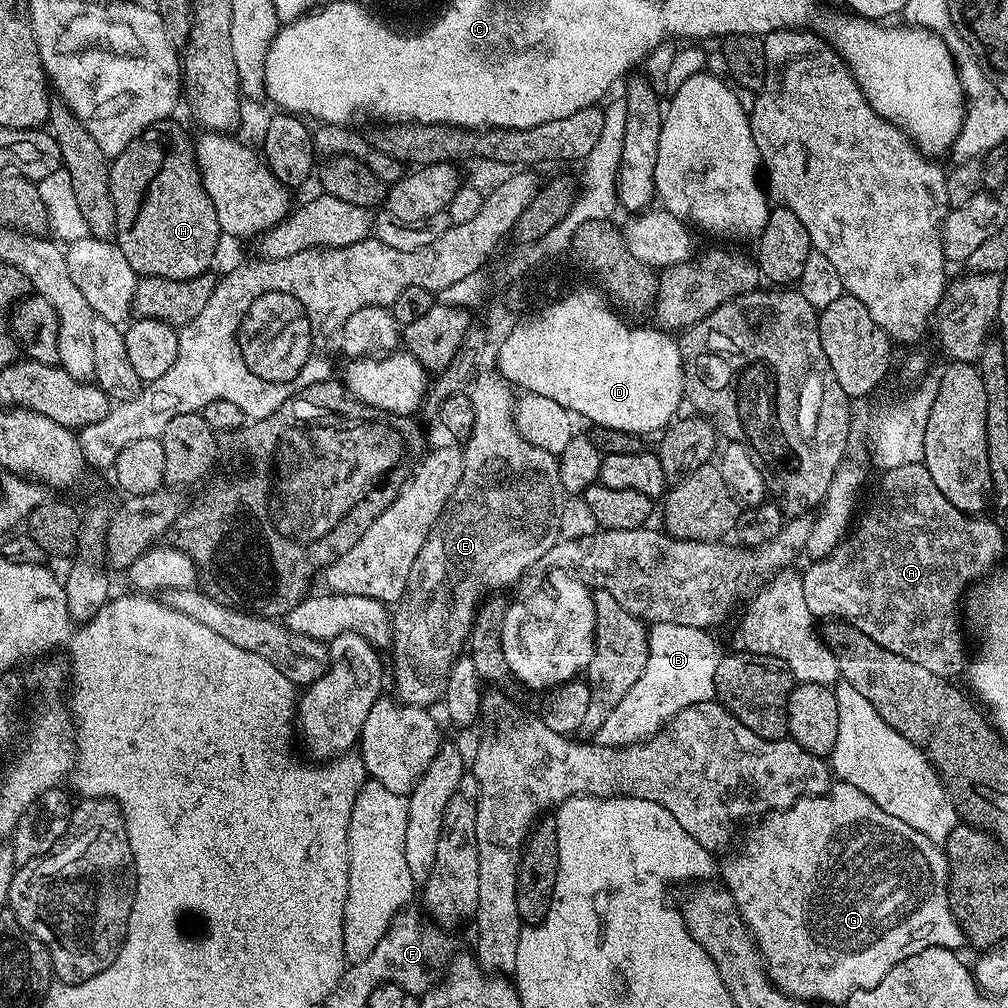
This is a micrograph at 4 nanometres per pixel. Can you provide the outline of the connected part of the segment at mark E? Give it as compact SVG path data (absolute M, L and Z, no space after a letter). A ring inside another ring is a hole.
M499 374L484 375L477 375L470 388L474 426L462 448L462 482L458 482L451 503L434 522L422 550L418 550L408 590L390 620L390 649L396 659L395 695L401 704L428 708L443 697L450 670L465 651L476 610L486 594L504 590L500 588L511 584L519 585L562 536L560 527L564 524L566 493L560 485L560 461L553 453L542 450L542 446L534 446L522 438L517 430L513 385Z

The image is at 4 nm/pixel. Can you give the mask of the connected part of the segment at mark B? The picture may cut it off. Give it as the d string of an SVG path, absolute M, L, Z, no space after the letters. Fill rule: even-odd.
M674 622L653 624L648 628L648 657L642 678L630 686L626 698L610 710L610 718L602 722L598 733L599 743L605 746L639 744L655 736L673 716L686 706L712 700L716 694L714 674L722 649L703 628L674 626Z

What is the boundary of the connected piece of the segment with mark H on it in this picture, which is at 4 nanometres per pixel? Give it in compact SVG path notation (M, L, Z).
M172 123L153 124L111 161L108 173L116 211L114 243L120 247L122 254L126 254L126 262L130 262L132 269L140 276L189 280L213 267L212 259L222 241L222 233L218 226L218 214L214 214L214 206L200 180L193 137L188 137L178 125Z

